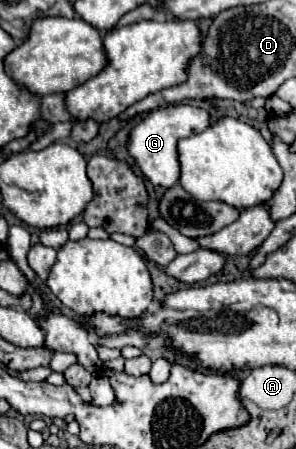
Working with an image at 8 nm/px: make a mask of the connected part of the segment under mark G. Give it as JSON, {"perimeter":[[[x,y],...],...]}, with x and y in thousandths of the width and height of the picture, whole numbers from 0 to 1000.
{"perimeter":[[[591,232],[591,236],[557,236],[537,245],[517,245],[449,285],[436,321],[429,321],[436,343],[456,352],[476,383],[510,401],[517,414],[578,419],[605,405],[605,392],[611,392],[598,316],[611,307],[672,298],[672,294],[699,290],[706,281],[713,281],[706,249],[686,241],[645,236],[645,232]]]}

